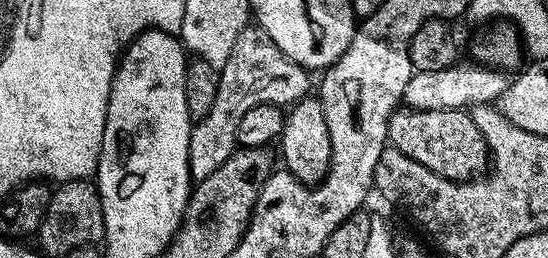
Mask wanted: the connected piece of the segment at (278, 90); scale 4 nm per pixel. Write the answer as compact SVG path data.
M249 25L240 32L229 60L224 67L219 68L219 72L218 94L214 97L214 105L210 107L210 113L193 126L190 133L188 164L192 178L196 181L210 177L210 173L214 173L214 169L218 169L218 165L222 165L237 150L238 125L243 115L249 109L254 109L254 105L291 105L299 103L309 94L309 72L298 66L293 59L287 59L259 25Z

